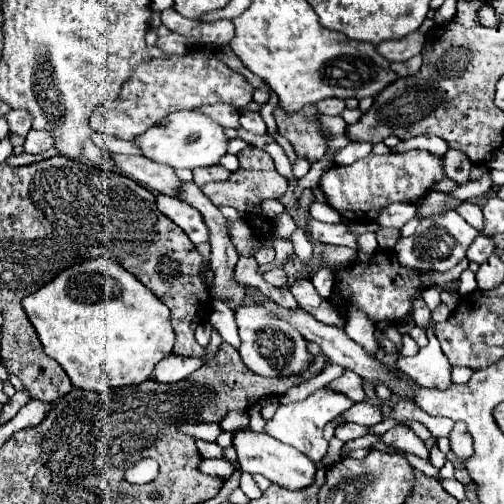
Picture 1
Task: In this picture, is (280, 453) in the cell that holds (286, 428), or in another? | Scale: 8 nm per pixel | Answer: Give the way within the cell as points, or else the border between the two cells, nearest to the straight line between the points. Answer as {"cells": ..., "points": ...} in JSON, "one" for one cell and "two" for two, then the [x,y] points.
{"cells":"two","points":[[264,432],[271,437],[277,438],[280,442],[284,442],[284,444],[294,446],[296,450],[299,450],[317,464]]}

